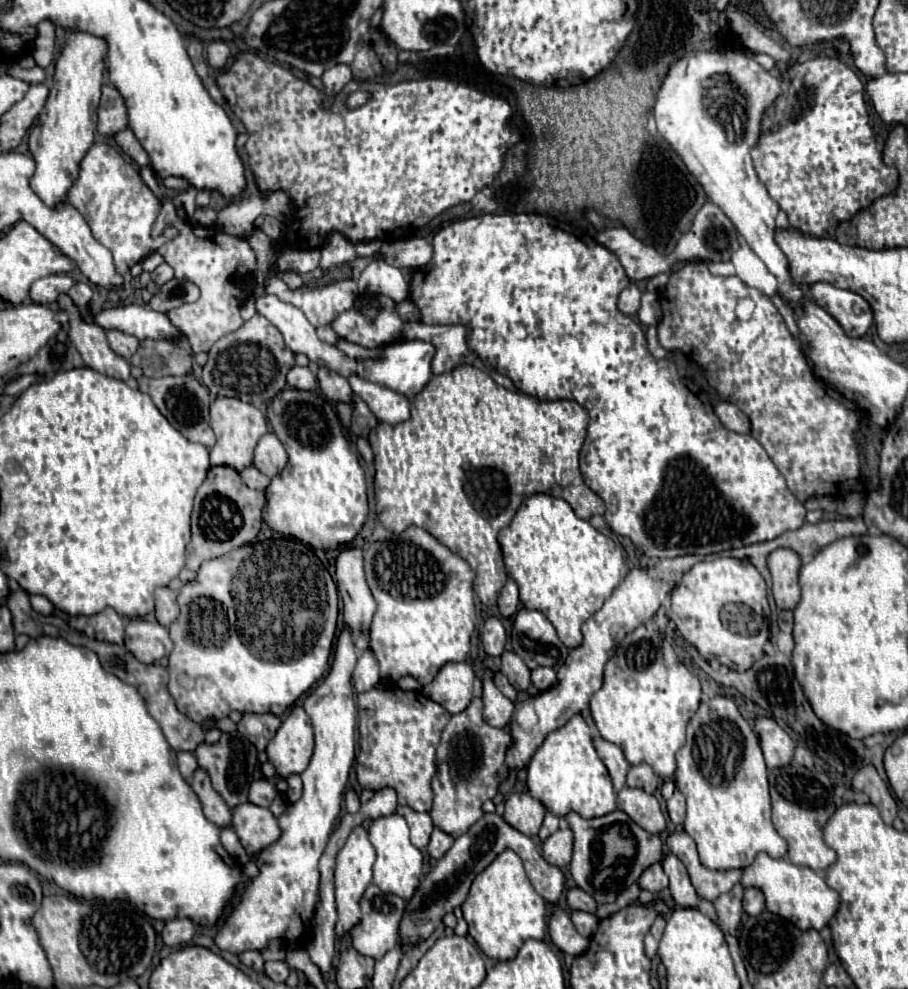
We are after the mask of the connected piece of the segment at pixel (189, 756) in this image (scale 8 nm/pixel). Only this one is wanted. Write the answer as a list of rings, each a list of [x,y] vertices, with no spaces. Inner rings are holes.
[[[188,751],[178,753],[178,769],[186,779],[196,771],[196,767],[198,767],[198,763],[196,763],[194,753],[188,753]]]

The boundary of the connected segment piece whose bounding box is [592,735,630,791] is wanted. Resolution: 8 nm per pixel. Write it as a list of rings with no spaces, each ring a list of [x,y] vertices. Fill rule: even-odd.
[[[594,735],[592,741],[596,747],[596,753],[600,755],[606,769],[610,771],[610,777],[614,781],[614,791],[620,791],[626,785],[626,773],[630,769],[630,763],[624,759],[620,747],[616,747],[614,743],[602,739],[600,735]]]

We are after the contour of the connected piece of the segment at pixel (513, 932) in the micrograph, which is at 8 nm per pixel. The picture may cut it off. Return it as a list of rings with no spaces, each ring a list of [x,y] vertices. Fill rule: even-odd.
[[[506,849],[502,851],[472,883],[470,895],[462,905],[464,919],[468,923],[468,933],[484,955],[506,961],[514,959],[516,951],[526,939],[544,939],[548,929],[548,907],[546,901],[534,891],[520,857]]]

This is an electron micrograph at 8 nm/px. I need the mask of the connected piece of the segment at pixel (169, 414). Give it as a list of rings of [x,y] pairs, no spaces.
[[[180,375],[180,377],[162,377],[162,379],[150,379],[150,377],[140,377],[138,379],[138,389],[146,391],[154,405],[158,407],[158,411],[172,423],[172,427],[176,427],[188,441],[194,443],[202,443],[204,447],[214,447],[216,443],[216,435],[208,425],[208,405],[210,405],[210,397],[208,397],[208,389],[198,383],[194,379],[194,375]]]

